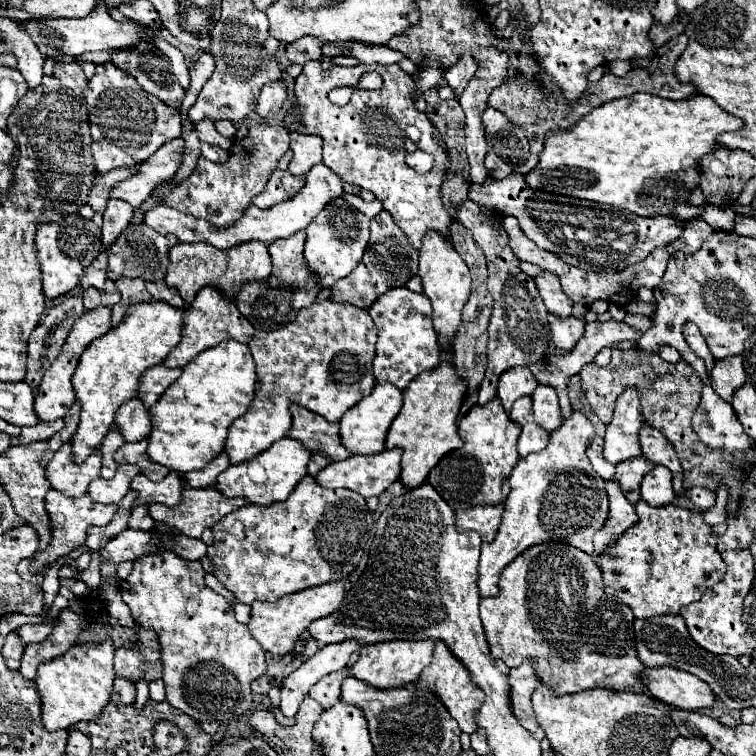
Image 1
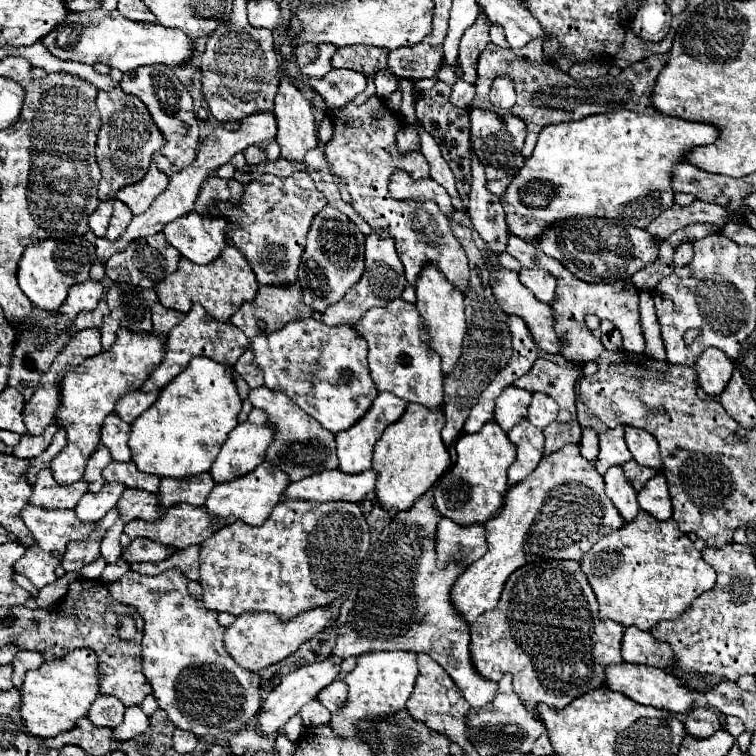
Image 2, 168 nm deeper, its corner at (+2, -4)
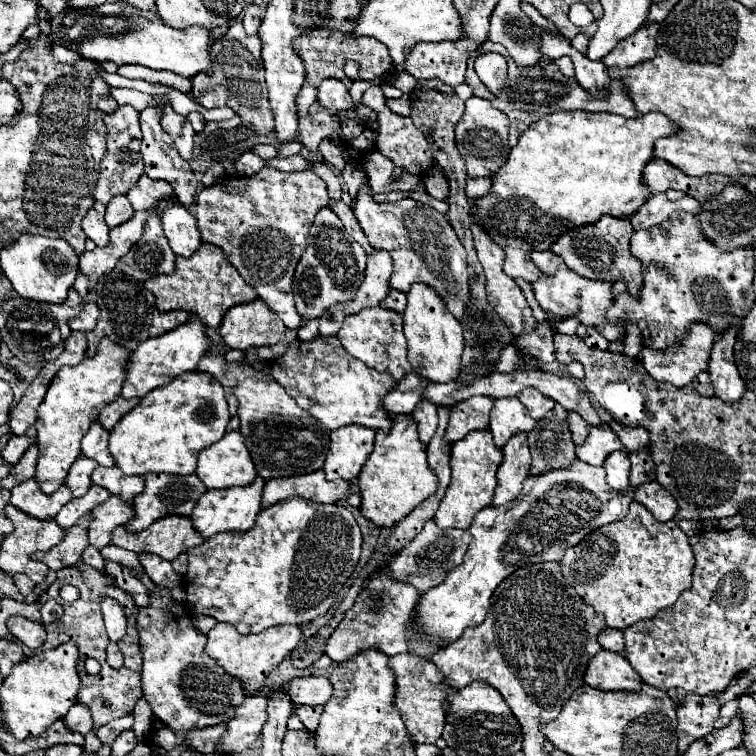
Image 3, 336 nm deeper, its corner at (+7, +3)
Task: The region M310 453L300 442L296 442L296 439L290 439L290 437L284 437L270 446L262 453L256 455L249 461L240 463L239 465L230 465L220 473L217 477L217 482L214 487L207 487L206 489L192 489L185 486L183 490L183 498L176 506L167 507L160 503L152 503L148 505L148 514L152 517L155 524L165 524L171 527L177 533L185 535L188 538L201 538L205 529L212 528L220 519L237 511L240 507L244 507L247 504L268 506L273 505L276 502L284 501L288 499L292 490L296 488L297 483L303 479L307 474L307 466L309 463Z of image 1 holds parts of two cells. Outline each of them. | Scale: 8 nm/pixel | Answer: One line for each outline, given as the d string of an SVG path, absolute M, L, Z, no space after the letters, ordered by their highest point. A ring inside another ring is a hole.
M284 437L262 453L239 465L230 465L220 473L215 489L226 498L243 498L247 504L268 506L288 499L297 483L307 474L310 453L300 442Z
M185 486L182 494L183 498L176 506L167 507L160 503L152 503L148 505L148 514L152 517L155 524L165 524L171 527L177 533L185 535L188 538L201 538L205 529L212 528L220 519L237 511L240 507L247 505L246 499L243 498L226 498L222 493L218 492L215 487L207 487L206 489L192 489Z

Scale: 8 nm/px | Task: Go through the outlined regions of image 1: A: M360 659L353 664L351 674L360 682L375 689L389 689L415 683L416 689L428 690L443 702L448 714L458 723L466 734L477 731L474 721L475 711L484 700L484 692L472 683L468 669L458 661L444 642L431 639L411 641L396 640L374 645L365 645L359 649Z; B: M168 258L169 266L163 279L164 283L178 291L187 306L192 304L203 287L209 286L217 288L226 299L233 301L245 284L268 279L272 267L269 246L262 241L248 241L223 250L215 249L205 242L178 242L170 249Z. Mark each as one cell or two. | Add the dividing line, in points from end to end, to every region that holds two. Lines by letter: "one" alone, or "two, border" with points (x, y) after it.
A: two, border (435, 642), (433, 644), (431, 661), (421, 671), (415, 682)
B: one

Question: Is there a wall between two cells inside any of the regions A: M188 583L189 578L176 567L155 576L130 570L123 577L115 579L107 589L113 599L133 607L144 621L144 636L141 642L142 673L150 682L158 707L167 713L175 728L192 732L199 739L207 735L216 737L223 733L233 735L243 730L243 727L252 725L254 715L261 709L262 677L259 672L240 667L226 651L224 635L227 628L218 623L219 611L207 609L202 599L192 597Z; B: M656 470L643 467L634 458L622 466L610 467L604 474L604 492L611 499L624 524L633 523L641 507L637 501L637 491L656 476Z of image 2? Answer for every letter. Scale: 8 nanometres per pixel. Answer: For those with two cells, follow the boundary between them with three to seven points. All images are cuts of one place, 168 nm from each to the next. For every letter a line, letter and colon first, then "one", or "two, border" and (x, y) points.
A: one
B: two, border (621, 466), (623, 476), (636, 492)

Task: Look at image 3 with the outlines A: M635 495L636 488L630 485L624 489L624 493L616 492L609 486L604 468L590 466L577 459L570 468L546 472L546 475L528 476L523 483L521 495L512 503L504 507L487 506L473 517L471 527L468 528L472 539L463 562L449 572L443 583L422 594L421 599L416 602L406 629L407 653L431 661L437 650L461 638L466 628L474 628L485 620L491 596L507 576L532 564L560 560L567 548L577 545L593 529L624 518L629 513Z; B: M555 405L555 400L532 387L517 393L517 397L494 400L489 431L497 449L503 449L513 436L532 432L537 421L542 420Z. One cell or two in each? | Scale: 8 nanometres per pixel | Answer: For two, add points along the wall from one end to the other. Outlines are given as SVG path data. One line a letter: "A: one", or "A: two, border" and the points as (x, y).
A: one
B: two, border (517, 397), (526, 409), (536, 421)

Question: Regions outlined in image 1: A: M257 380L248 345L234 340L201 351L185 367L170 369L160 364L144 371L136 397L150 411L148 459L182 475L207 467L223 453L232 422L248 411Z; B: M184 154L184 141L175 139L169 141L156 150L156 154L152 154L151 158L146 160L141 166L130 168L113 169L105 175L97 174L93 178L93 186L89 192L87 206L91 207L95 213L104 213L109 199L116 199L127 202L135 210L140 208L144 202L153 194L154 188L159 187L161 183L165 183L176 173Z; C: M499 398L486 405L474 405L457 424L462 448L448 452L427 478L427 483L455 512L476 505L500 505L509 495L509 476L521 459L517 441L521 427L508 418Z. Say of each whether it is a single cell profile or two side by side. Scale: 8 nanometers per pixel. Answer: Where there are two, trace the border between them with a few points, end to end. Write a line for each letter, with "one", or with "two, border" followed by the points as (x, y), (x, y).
A: two, border (181, 368), (181, 373), (149, 409)
B: two, border (139, 166), (135, 172), (121, 180), (109, 192), (111, 197)
C: one

